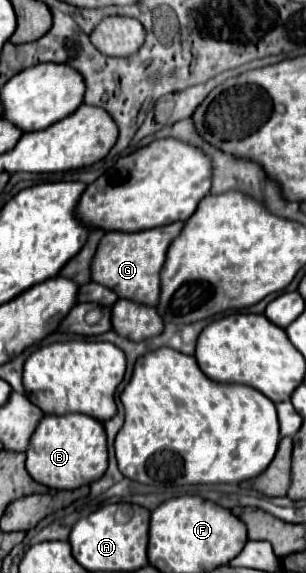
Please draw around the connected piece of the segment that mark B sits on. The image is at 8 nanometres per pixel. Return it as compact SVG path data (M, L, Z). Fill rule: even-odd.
M81 413L45 415L35 427L25 455L29 475L41 485L53 489L77 489L87 485L99 479L107 469L107 441L103 423Z

